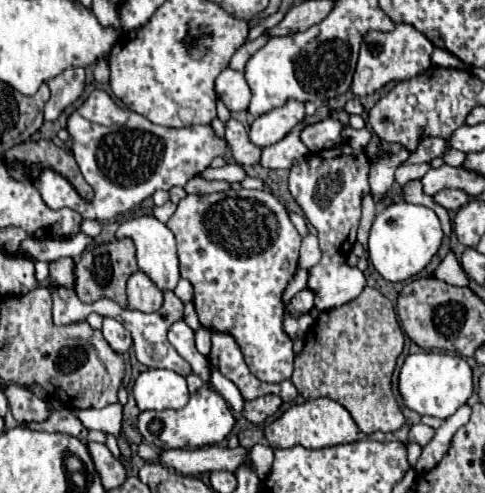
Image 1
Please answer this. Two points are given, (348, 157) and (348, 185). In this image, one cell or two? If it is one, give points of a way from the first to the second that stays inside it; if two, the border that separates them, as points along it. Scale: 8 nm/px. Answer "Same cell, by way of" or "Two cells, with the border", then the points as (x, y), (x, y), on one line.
Same cell, by way of (348, 171)

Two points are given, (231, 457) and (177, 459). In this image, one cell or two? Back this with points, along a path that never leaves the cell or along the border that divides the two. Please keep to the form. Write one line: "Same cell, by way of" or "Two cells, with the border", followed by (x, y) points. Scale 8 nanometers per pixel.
Same cell, by way of (204, 455)

